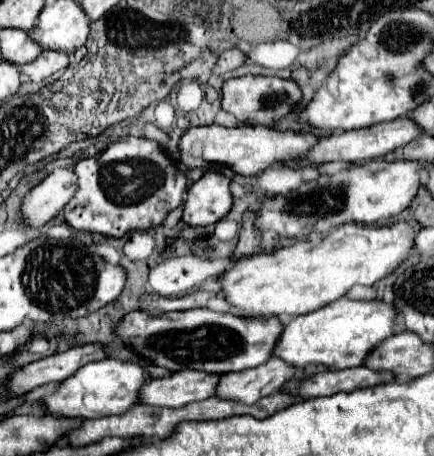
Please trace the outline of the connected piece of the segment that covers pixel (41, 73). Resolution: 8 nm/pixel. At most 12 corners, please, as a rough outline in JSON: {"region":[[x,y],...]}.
{"region":[[43,51],[19,71],[29,81],[41,83],[69,65],[67,55]]}

